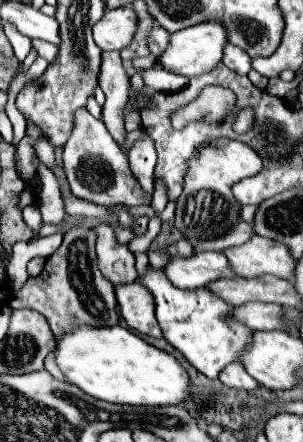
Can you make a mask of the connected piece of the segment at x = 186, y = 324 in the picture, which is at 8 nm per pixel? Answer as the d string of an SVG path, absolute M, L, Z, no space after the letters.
M153 266L147 268L147 272L139 278L139 282L153 294L155 298L155 314L163 332L163 338L179 350L185 360L205 374L207 378L215 380L223 366L237 360L243 346L251 340L253 330L247 326L235 322L231 318L233 306L225 304L221 298L211 294L207 288L195 288L195 290L181 290L175 288L163 270L155 270Z

